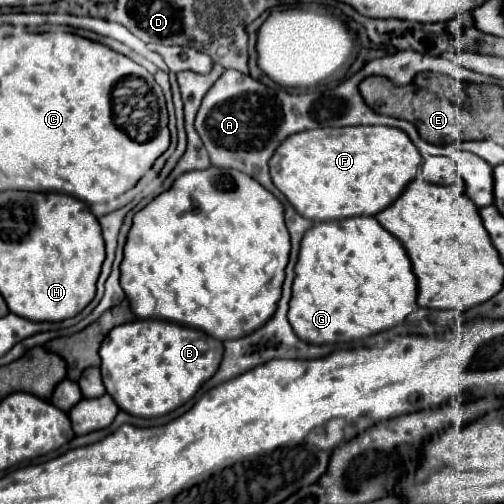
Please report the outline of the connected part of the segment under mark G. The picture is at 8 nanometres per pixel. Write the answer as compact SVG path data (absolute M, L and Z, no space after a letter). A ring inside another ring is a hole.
M361 215L313 225L301 241L299 261L295 267L297 275L293 281L293 297L289 301L289 323L293 331L303 341L323 345L355 341L395 327L417 309L417 279L411 265L401 241L385 231L375 217Z

